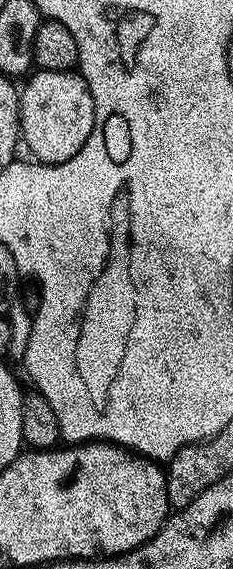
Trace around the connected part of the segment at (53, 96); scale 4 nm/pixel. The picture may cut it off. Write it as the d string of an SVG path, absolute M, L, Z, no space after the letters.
M35 69L25 82L26 87L21 87L18 100L18 125L24 146L44 166L55 166L72 160L72 156L84 148L94 127L94 101L85 78L73 69Z

